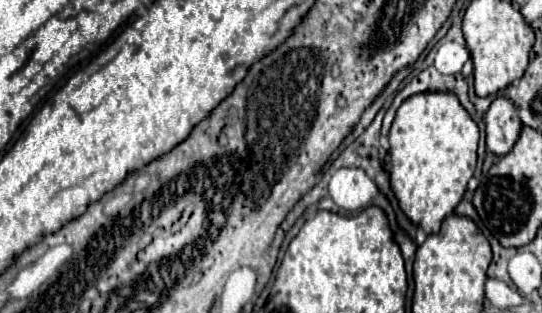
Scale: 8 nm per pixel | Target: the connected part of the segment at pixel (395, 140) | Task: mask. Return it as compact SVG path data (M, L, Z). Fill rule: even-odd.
M451 92L413 94L399 106L389 132L391 148L387 154L387 162L383 162L383 170L389 174L389 184L399 202L399 208L413 224L421 226L425 234L435 234L441 228L443 218L449 216L463 198L467 182L473 176L477 164L477 142L479 142L477 124L471 120L471 116L465 112L465 108Z

